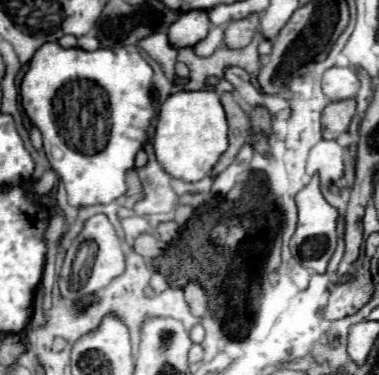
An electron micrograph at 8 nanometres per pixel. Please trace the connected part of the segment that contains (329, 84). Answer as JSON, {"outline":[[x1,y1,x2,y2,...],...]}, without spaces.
{"outline":[[338,66,326,70,322,76,322,88,330,100,354,98,360,88,358,70,356,68,338,68]]}

